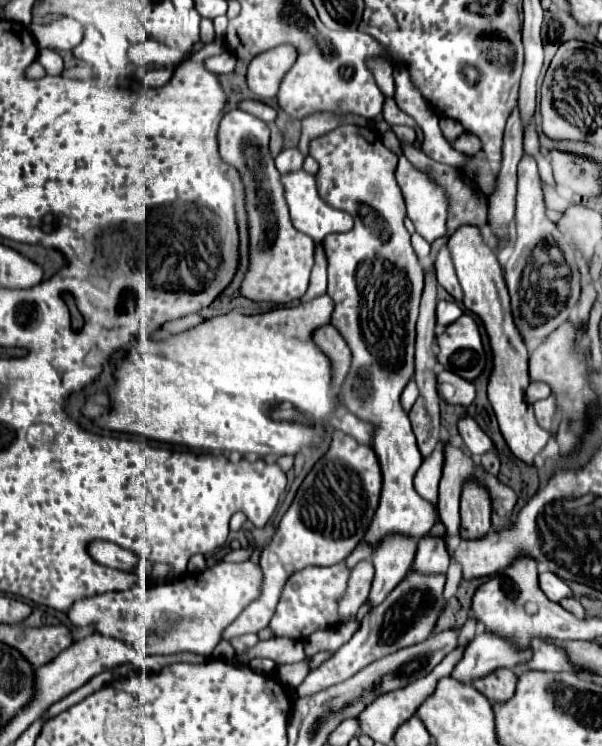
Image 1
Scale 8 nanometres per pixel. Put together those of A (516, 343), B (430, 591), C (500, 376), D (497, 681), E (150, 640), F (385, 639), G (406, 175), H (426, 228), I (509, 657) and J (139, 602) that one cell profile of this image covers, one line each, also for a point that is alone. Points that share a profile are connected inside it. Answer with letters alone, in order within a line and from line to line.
A C
B F
D
E J
G H
I

